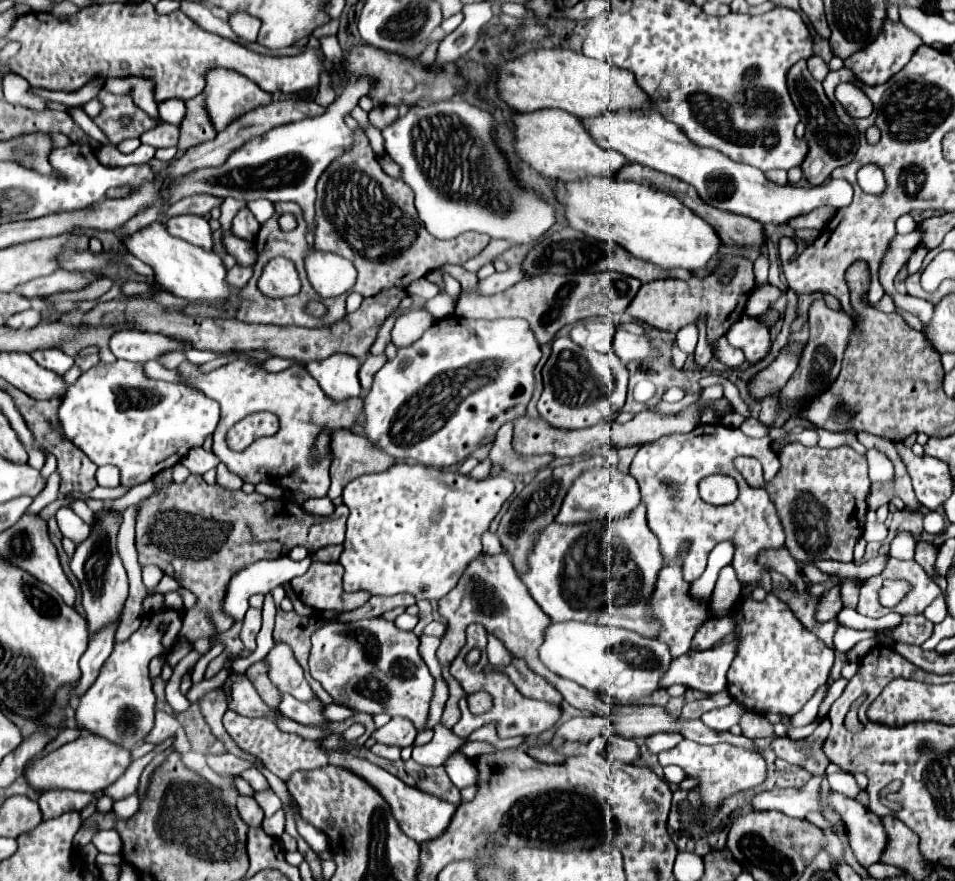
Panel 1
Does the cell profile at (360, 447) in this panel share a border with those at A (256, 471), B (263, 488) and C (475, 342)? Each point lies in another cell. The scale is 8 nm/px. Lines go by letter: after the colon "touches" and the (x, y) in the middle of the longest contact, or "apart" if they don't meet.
A: touches (329, 474)
B: apart
C: touches (376, 449)

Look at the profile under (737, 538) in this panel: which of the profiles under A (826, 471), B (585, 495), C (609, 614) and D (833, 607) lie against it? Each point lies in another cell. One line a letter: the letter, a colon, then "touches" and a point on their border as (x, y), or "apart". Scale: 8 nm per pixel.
A: touches (776, 513)
B: touches (637, 483)
C: touches (651, 532)
D: apart

